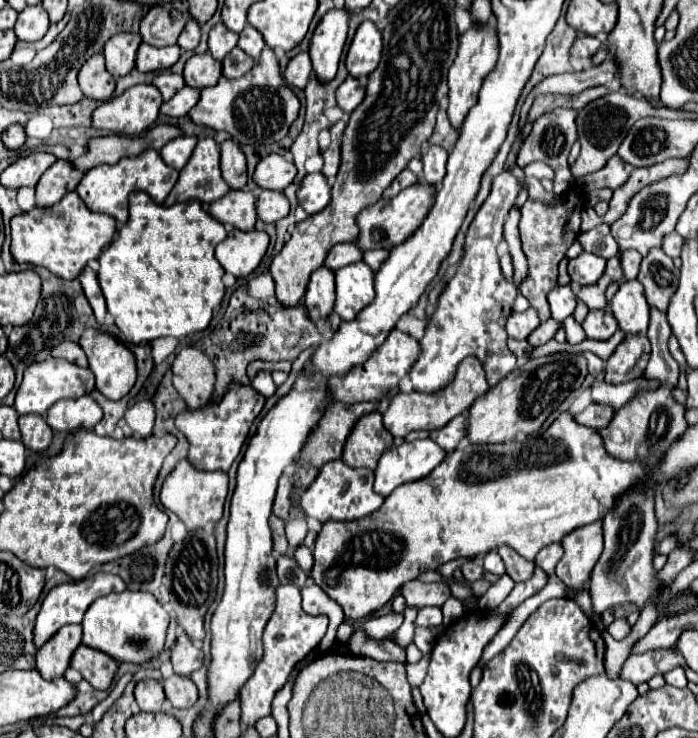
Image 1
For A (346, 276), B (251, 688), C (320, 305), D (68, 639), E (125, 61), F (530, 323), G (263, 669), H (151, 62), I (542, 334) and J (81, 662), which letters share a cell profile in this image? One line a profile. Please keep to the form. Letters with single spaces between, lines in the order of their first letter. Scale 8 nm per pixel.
A
B G
C
D
E
F
H
I
J

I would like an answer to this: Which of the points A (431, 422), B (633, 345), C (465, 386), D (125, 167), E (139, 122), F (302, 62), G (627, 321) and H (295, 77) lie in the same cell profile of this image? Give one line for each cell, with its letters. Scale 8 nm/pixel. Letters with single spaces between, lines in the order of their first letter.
A C
B
D
E
F H
G

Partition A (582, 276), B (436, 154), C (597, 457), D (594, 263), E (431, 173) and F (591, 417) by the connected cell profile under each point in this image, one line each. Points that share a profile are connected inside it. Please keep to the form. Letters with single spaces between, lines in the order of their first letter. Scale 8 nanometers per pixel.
A D
B E
C
F

